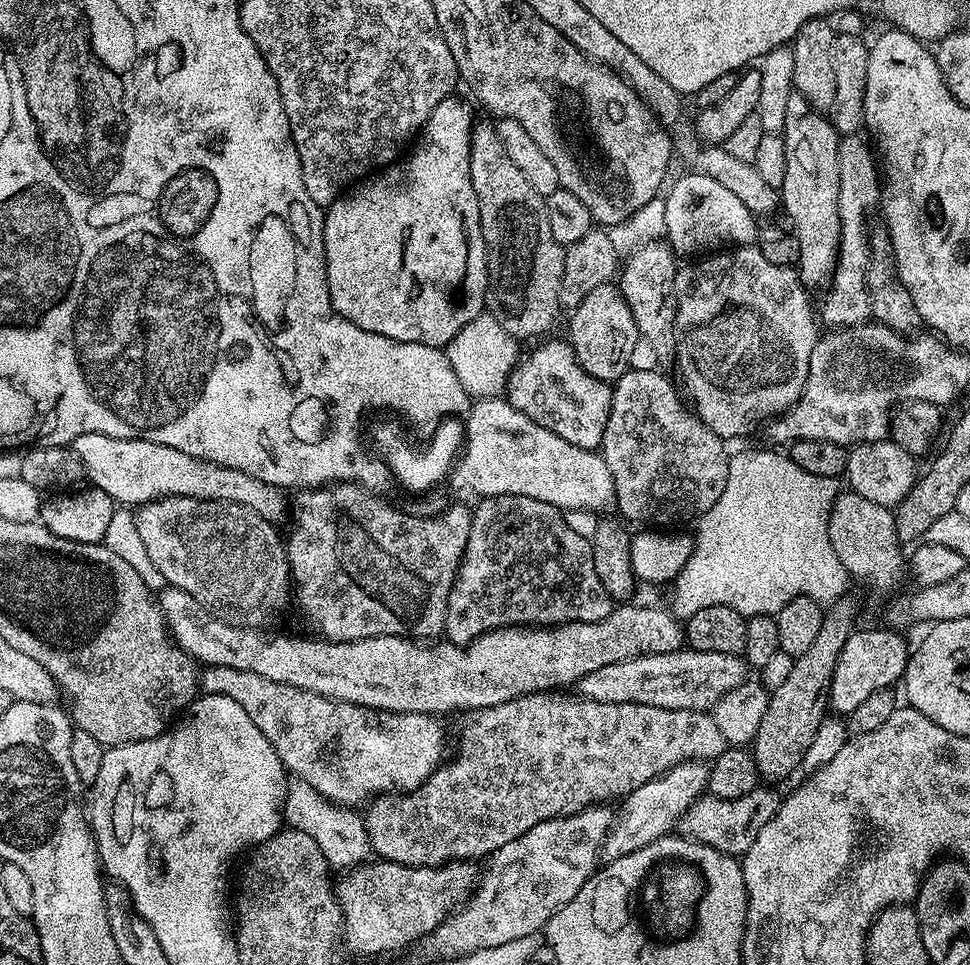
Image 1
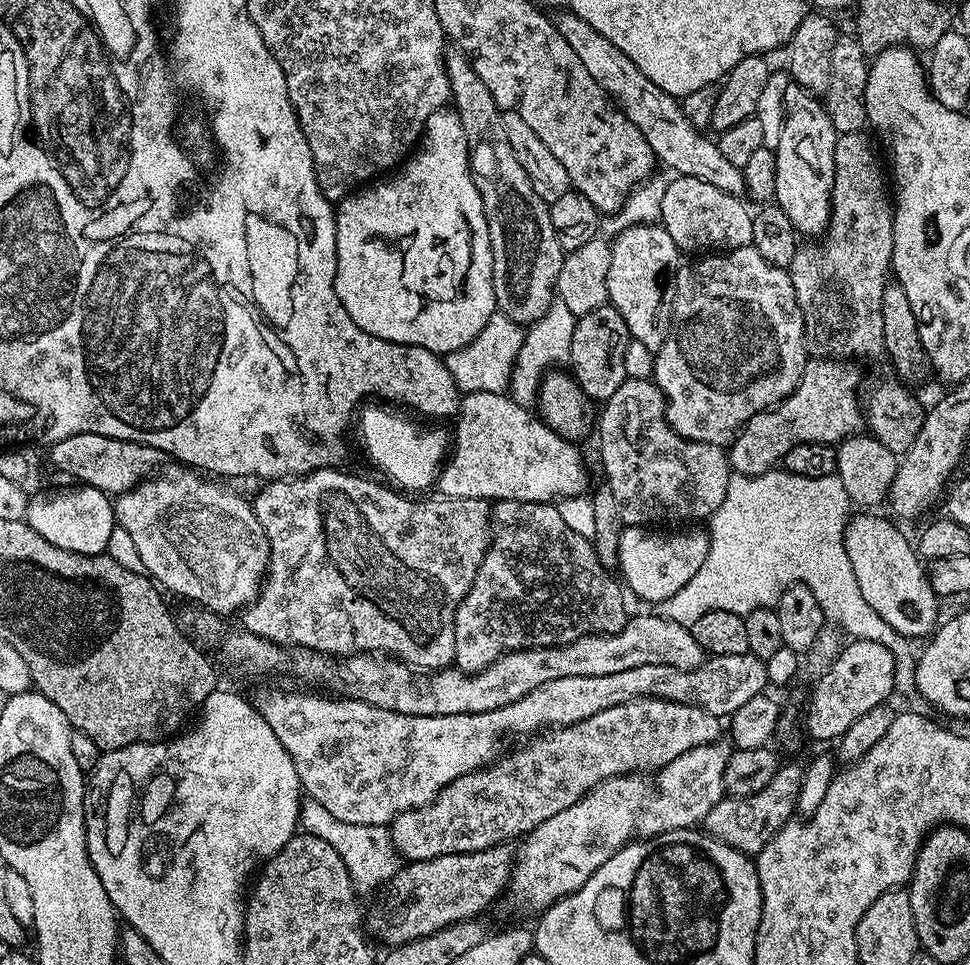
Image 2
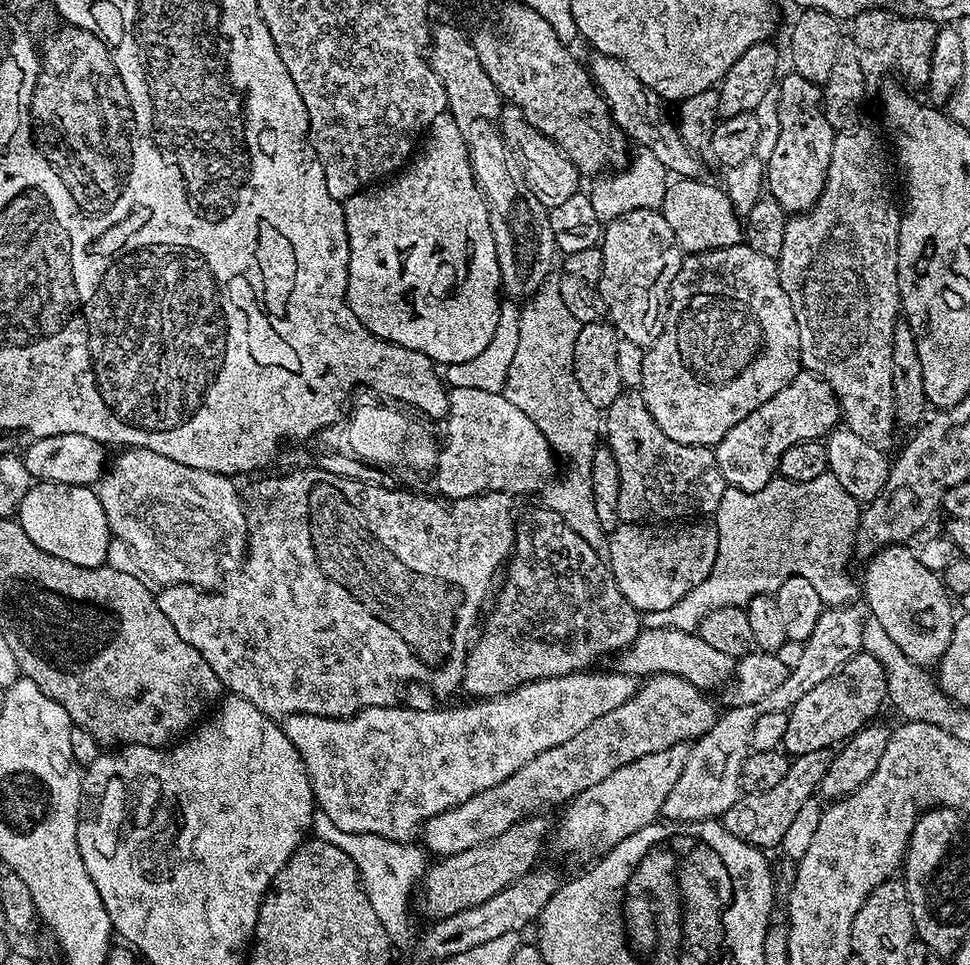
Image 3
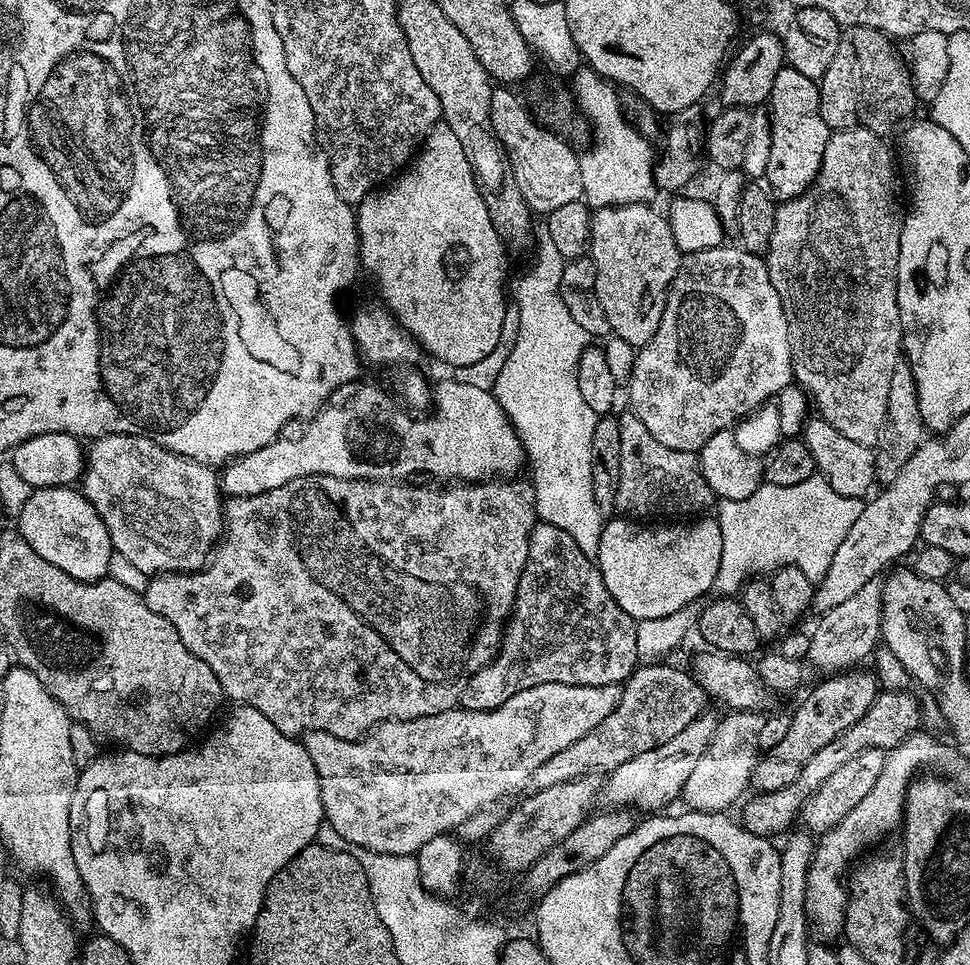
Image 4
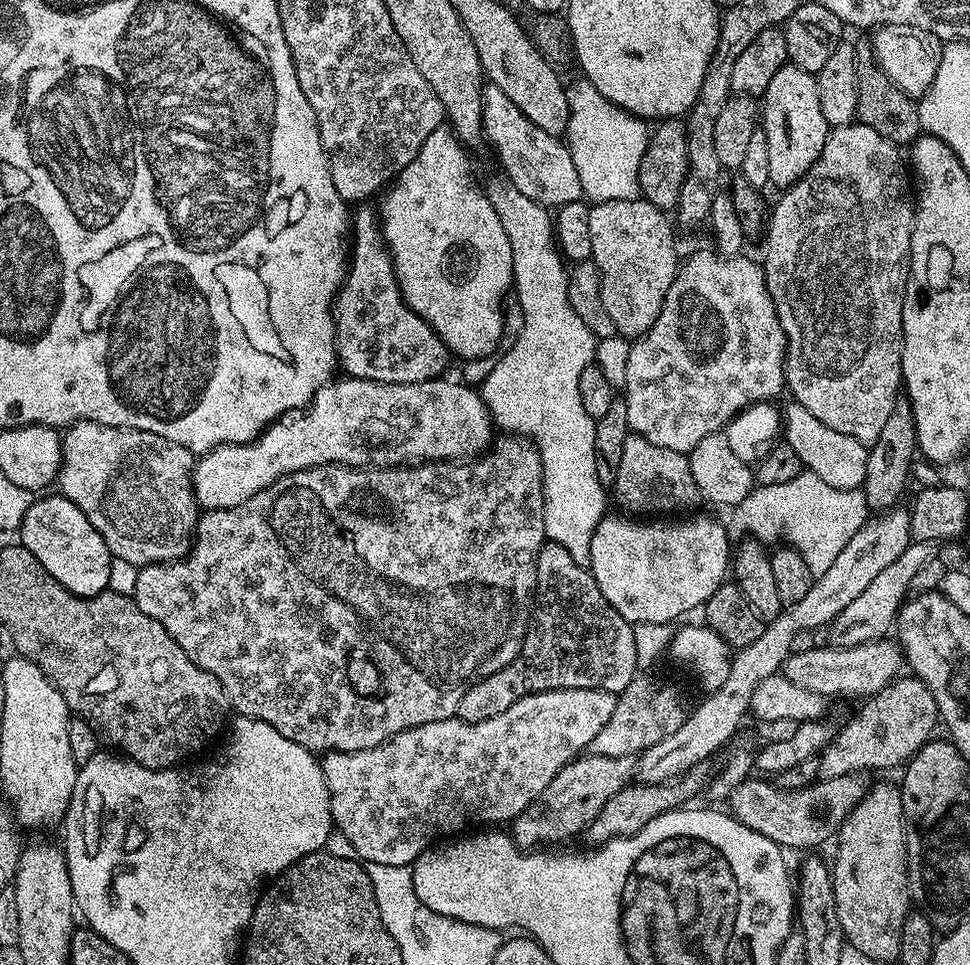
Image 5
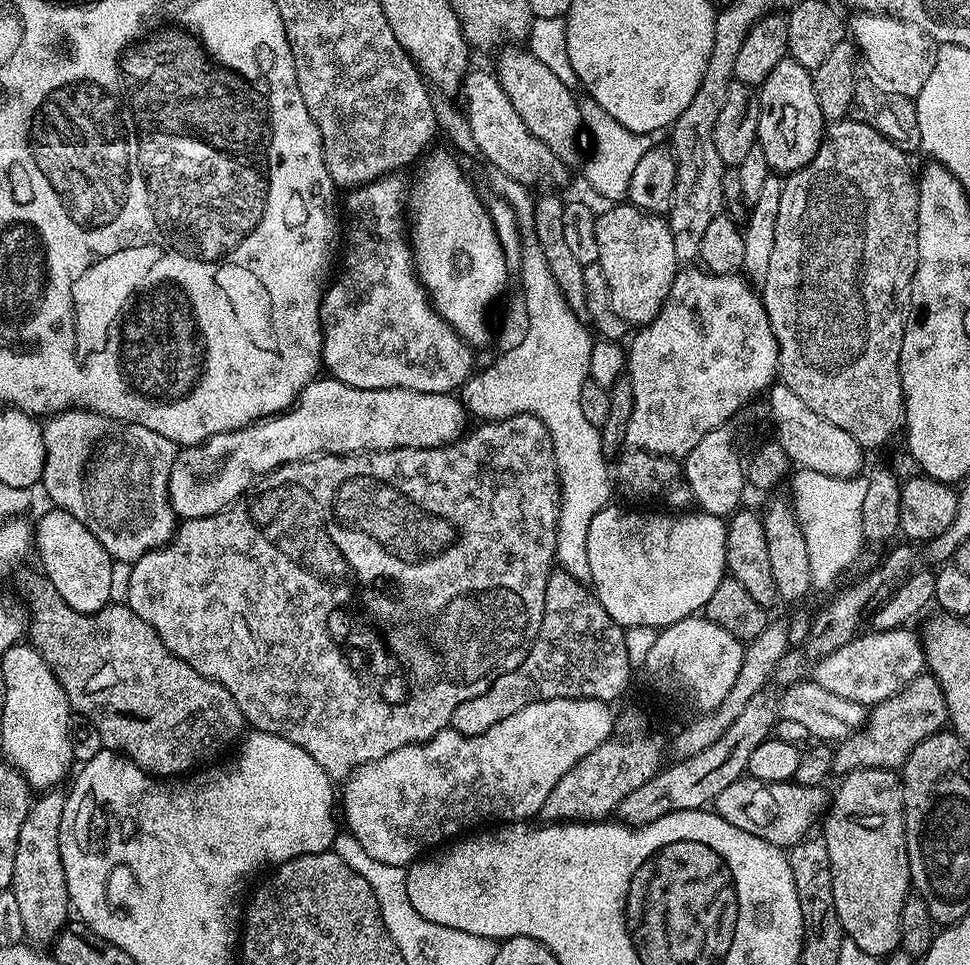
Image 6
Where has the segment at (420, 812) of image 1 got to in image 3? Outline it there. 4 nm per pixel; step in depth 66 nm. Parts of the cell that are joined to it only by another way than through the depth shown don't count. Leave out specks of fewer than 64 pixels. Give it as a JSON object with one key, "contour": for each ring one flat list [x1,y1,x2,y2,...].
{"contour":[[662,674,647,677,637,687,636,693,626,702,622,702,622,706,618,706,618,710,610,710,610,714,602,714,602,718,590,722,590,726,586,726,582,734,574,734,570,742,562,742,562,746,554,746,538,754,530,762,526,762,526,766,510,774,510,778,498,782,498,786,487,788,484,792,470,797,466,802,455,804,450,810,426,821,422,829,423,847,431,855,433,852,433,857,443,858,458,854,462,850,470,850,479,844,489,844,494,838,498,838,498,834,510,830,510,826,514,826,518,821,543,813,548,810,544,808,552,808,555,804,567,805,582,790,594,786,594,782,602,782,606,774,614,774,614,770,638,758,646,758,646,754,666,750,675,744,699,740,714,726,718,715,718,708,715,708,704,696,707,695,701,689,695,688,681,676]]}

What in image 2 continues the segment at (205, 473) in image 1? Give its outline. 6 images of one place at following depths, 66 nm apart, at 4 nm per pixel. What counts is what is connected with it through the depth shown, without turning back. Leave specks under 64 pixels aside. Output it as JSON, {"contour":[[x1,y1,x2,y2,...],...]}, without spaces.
{"contour":[[74,434,51,445,52,464,60,472,73,476,81,485,97,488,109,494,129,492,141,480,157,471,162,453,145,444,110,438,102,434]]}

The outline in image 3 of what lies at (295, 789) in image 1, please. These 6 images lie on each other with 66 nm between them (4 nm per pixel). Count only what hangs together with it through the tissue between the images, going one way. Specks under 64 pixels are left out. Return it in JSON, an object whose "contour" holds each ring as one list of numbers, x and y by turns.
{"contour":[[321,811,313,815,311,831,315,839,338,846,342,854,352,859,362,886,370,898,370,906,374,906,374,914,378,914,378,922,386,926,386,934,396,942,406,939,408,903,412,900,412,887,421,883,426,871,425,849,412,842,387,840,378,834,350,834,346,830,338,830,338,826,334,826,334,822,330,822,330,818,326,818,326,814]]}

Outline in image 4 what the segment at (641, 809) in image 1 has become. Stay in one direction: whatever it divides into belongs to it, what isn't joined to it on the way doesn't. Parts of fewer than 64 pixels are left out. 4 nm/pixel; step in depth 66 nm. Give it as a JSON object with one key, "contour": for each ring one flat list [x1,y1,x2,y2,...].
{"contour":[[732,710,727,713,729,716,725,720,721,719,716,725,716,733,712,736,712,741,708,743,708,749,698,758,698,766,694,766,694,774,686,778,686,786,682,793,682,800,685,800,687,807,693,812,723,812,729,811,728,807,739,801,745,795,744,791,749,791,752,782,752,771,756,761,762,755,760,746,760,731,765,722,763,715,756,710]]}

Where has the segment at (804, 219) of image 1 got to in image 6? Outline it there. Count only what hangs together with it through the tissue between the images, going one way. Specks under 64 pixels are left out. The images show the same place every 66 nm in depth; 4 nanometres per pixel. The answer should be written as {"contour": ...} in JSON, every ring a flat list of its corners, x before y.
{"contour":[[786,58,770,70,770,74,759,85,760,113,758,114,758,134,756,139,766,156,771,171,776,174,791,174,805,168,818,154,820,142,826,135,826,121,814,94,812,72,803,68,797,60]]}

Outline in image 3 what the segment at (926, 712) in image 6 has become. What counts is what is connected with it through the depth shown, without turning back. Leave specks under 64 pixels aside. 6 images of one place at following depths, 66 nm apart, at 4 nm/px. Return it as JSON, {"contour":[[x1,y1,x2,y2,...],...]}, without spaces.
{"contour":[[823,748,814,750,811,754,795,757,789,763,786,778,782,778,782,782,776,783,770,790,761,792,752,790,741,795,740,799,734,802,734,806,730,806,730,810,725,811,722,817,724,828,730,830,734,838,742,838,742,842,752,844,755,848,775,849,780,839,786,834,790,822,794,822,798,810,802,810,806,798,817,795,818,785,822,782,833,755,832,748]]}

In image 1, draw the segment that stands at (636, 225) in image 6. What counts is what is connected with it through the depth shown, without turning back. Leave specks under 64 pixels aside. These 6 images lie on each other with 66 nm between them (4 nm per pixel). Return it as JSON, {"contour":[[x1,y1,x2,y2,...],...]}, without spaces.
{"contour":[[664,242,643,244,627,253,625,262,618,272,620,292,629,303,640,331,640,338,651,343,661,365,676,364,678,333,676,330,676,269,677,257]]}

